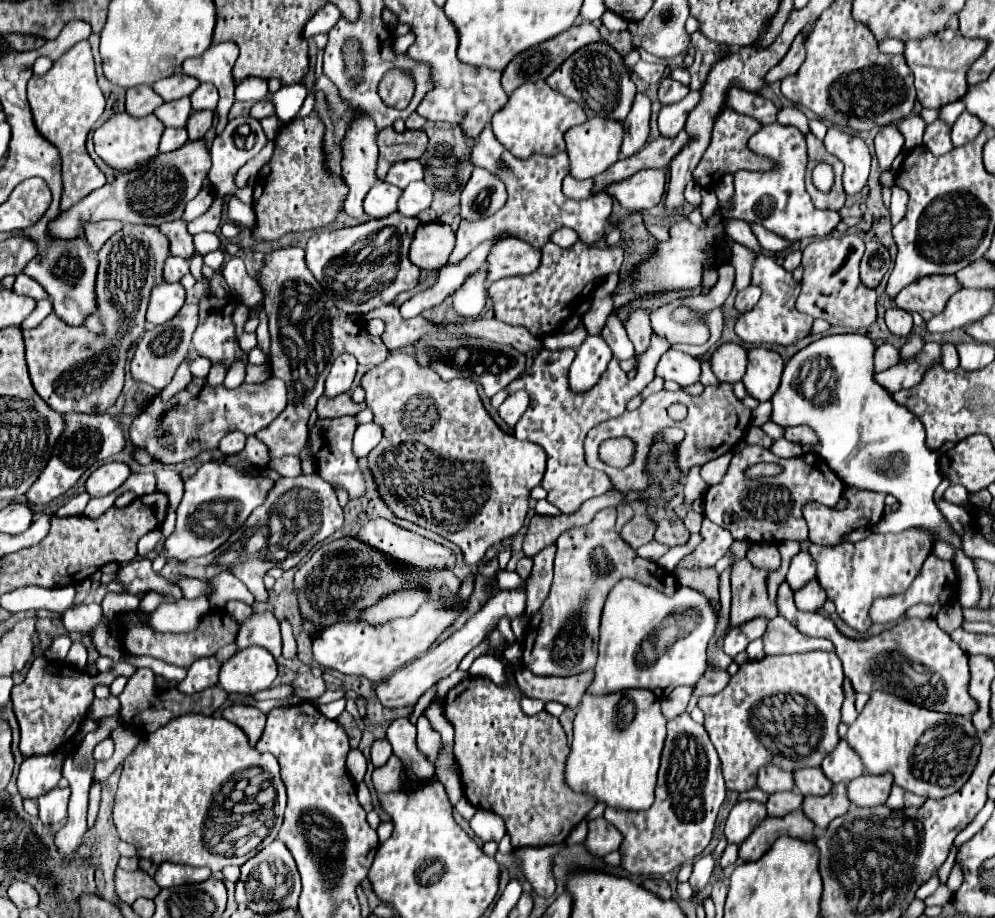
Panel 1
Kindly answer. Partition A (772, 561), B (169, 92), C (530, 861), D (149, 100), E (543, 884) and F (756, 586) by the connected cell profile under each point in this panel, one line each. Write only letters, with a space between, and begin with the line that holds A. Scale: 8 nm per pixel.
A
B
C E
D
F

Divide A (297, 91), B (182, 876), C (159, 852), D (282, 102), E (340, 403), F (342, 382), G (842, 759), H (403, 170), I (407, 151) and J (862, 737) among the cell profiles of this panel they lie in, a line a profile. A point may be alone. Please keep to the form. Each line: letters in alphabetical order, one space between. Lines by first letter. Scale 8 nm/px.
A D
B
C
E
F
G
H
I
J

